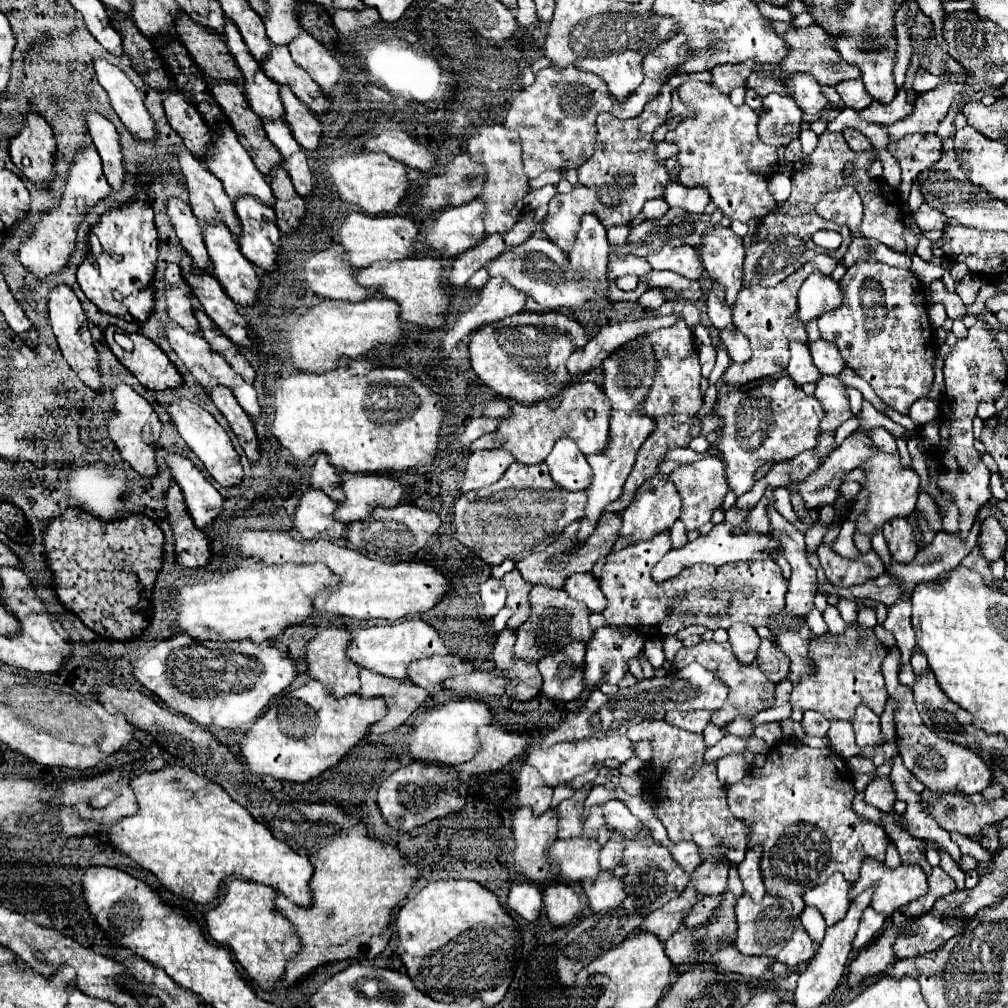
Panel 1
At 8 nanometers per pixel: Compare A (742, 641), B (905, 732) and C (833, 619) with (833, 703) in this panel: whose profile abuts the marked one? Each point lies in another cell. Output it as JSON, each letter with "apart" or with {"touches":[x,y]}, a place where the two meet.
{"A":"apart","B":{"touches":[883,675]},"C":{"touches":[838,632]}}

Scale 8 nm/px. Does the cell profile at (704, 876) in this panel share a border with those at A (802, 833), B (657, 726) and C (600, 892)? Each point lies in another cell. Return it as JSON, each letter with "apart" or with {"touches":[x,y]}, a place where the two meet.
{"A":"apart","B":{"touches":[714,862]},"C":"apart"}

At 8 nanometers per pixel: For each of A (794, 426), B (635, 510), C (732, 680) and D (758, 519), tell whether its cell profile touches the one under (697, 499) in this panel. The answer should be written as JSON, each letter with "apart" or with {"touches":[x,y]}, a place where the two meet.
{"A":{"touches":[724,470]},"B":{"touches":[678,494]},"C":"apart","D":"apart"}

